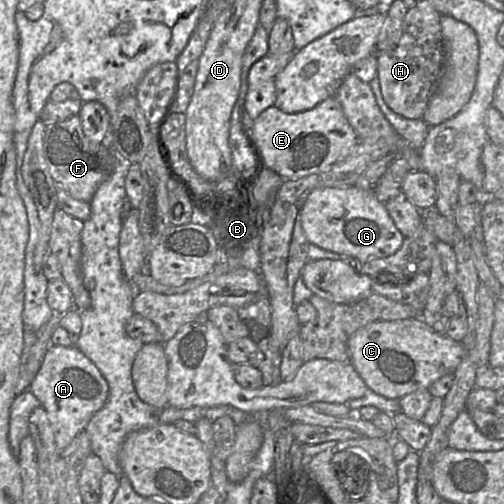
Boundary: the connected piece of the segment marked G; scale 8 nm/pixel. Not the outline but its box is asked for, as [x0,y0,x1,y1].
[300,185,404,261]

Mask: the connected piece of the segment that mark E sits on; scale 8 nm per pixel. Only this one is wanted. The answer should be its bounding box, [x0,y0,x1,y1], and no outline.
[252,96,359,180]

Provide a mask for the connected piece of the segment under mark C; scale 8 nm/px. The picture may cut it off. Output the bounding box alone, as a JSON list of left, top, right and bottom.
[348,318,465,399]

